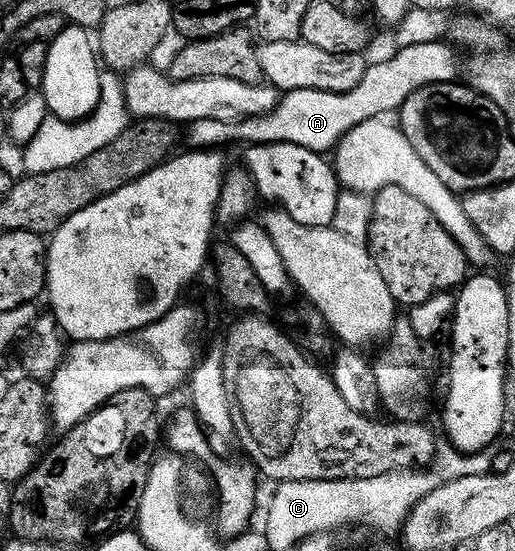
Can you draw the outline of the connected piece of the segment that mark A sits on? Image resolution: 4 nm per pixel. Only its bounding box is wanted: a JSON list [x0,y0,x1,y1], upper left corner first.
[185,41,456,152]

